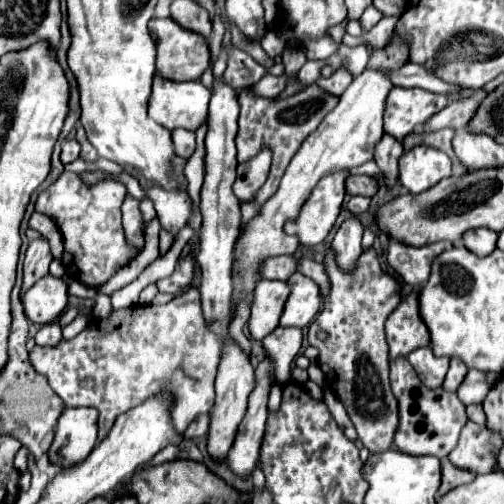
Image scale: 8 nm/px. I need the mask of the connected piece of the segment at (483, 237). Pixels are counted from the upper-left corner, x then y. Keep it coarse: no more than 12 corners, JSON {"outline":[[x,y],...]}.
{"outline":[[489,228],[469,230],[463,244],[477,256],[497,248],[497,232]]}

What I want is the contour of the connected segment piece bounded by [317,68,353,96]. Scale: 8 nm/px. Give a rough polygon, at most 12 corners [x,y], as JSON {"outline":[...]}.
{"outline":[[345,68],[335,70],[319,84],[329,94],[341,96],[353,76]]}

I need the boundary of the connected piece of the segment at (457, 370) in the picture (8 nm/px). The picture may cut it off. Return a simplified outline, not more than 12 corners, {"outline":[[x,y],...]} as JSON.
{"outline":[[451,358],[443,390],[455,392],[467,374],[459,358]]}

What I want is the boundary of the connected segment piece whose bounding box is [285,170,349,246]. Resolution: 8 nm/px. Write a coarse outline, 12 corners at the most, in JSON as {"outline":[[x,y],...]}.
{"outline":[[347,176],[323,178],[285,232],[323,242],[341,212]]}

